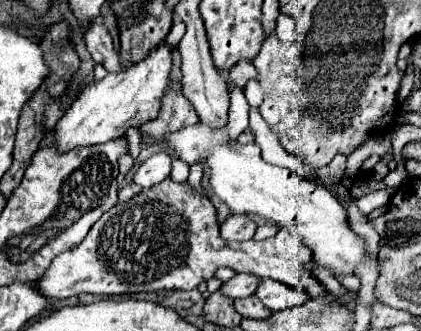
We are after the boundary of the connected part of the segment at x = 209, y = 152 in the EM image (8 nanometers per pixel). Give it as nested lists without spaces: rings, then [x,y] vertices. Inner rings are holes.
[[[232,87],[228,125],[224,129],[210,131],[202,125],[192,125],[166,135],[164,141],[170,143],[178,157],[188,165],[202,161],[208,163],[212,191],[232,209],[232,213],[258,213],[260,217],[274,221],[276,227],[290,229],[304,239],[306,247],[312,251],[314,265],[330,269],[334,277],[354,275],[356,267],[368,259],[368,253],[364,239],[348,227],[346,209],[328,189],[314,185],[290,169],[266,163],[258,147],[238,145],[234,139],[248,129],[248,111],[250,105],[246,101],[244,87]]]

